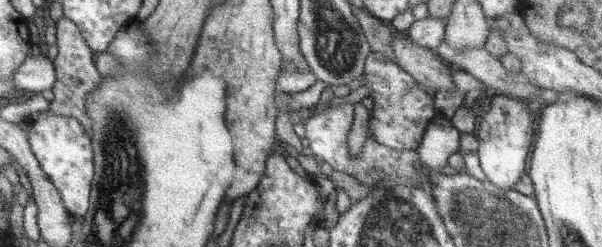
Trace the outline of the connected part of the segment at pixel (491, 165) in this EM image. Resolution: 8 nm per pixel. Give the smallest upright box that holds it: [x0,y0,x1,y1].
[473,92,534,189]

